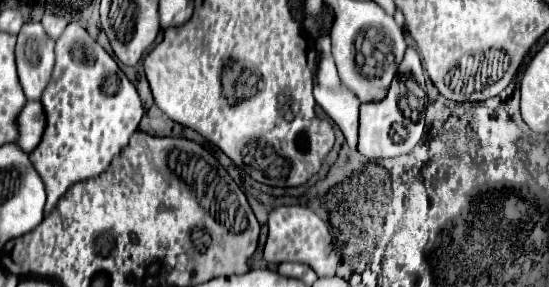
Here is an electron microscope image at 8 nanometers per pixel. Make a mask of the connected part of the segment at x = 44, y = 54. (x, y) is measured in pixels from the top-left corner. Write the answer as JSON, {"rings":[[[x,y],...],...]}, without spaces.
{"rings":[[[26,22],[24,28],[18,34],[18,44],[16,44],[16,66],[18,66],[18,78],[24,88],[24,94],[28,100],[40,100],[42,92],[46,90],[52,68],[54,68],[54,40],[48,38],[40,22]]]}

